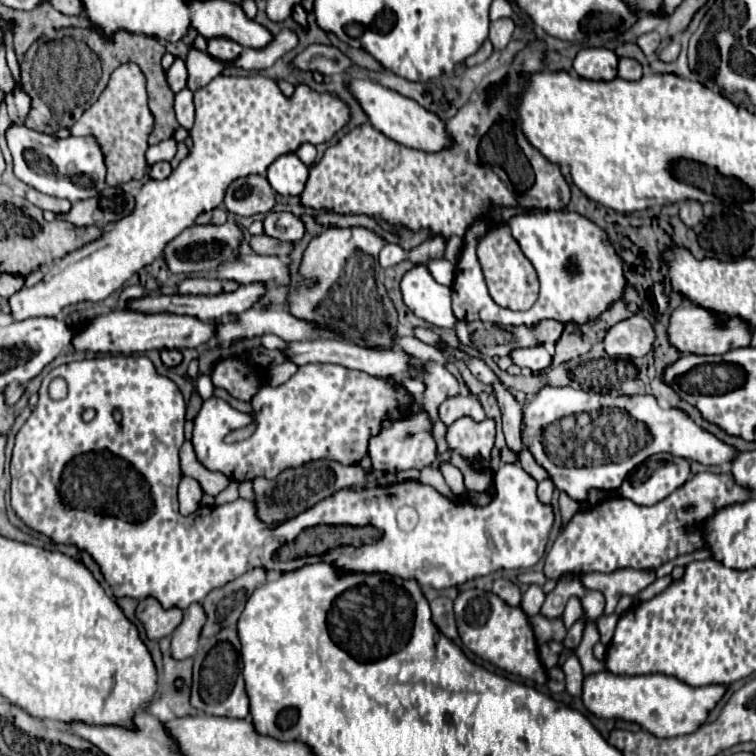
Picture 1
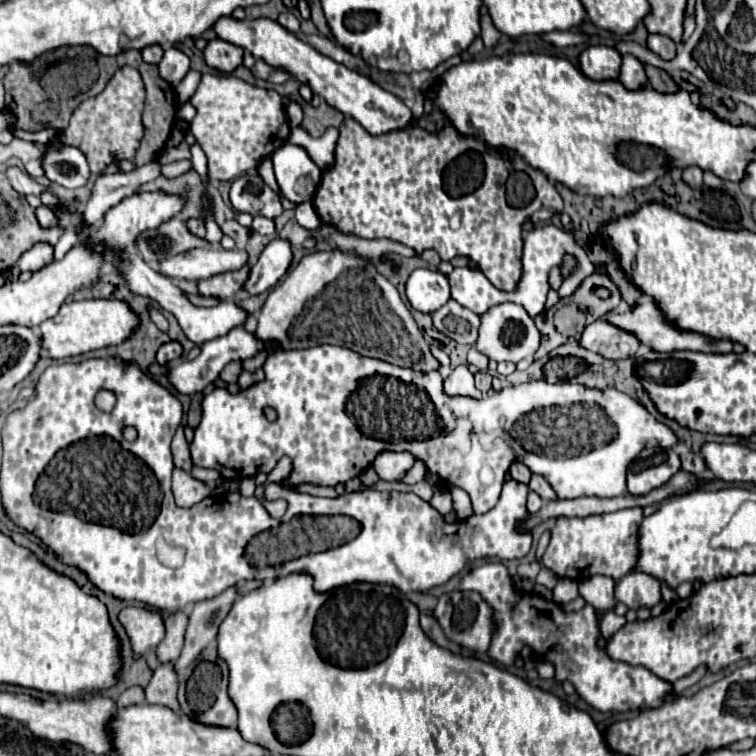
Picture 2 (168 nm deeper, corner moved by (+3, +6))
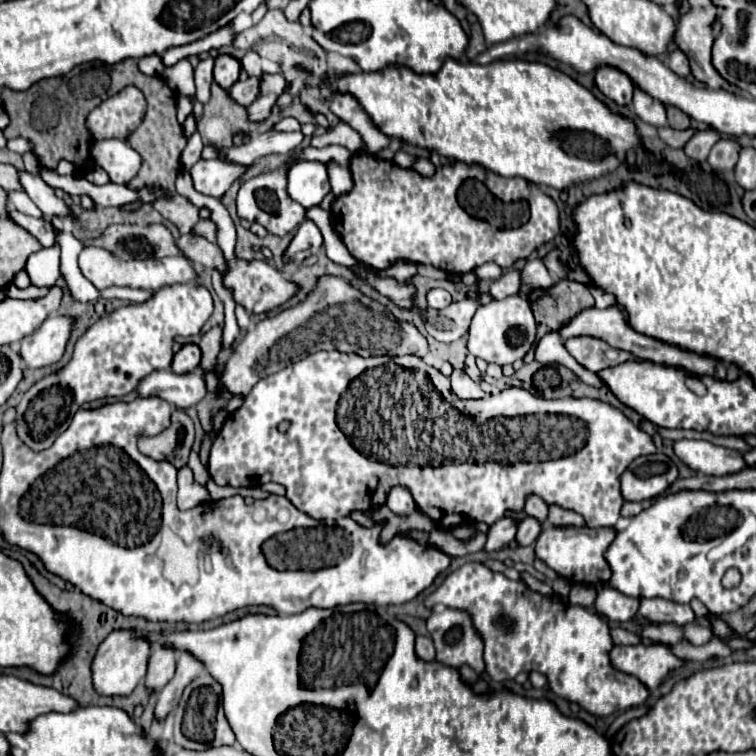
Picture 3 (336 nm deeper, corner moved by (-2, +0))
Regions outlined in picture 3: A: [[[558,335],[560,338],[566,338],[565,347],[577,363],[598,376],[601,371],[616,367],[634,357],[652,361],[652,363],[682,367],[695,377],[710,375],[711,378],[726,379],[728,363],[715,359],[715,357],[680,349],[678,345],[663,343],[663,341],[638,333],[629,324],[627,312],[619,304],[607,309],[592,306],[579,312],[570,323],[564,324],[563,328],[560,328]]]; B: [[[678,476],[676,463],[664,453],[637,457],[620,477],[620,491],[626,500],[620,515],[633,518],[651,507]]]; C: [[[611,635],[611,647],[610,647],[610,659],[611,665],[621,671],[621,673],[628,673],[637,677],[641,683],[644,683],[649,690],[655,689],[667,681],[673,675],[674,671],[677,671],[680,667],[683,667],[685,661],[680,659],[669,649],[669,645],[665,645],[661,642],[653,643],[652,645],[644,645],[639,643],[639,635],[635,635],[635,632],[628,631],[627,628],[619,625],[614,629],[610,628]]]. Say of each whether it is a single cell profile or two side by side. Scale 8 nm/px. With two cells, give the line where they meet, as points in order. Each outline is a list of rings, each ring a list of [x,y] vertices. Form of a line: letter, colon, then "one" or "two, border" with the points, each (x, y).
A: two, border (566, 340), (570, 337), (582, 335), (601, 338), (610, 346), (627, 350), (633, 356)
B: two, border (655, 498), (640, 500), (626, 501)
C: two, border (638, 644), (624, 645), (611, 645)

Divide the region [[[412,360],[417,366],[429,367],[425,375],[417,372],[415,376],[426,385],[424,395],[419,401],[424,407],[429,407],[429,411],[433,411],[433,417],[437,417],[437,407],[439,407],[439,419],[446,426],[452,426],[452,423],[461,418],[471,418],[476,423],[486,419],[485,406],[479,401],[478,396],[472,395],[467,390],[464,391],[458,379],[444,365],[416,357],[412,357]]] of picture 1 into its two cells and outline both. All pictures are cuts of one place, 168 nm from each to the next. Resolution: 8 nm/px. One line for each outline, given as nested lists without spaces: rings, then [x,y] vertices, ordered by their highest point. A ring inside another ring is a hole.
[[[412,357],[412,360],[417,366],[429,367],[429,371],[425,371],[425,375],[420,372],[415,373],[415,376],[426,385],[424,395],[419,401],[424,404],[424,407],[429,407],[429,411],[433,411],[433,417],[437,417],[437,407],[444,403],[447,398],[462,395],[464,389],[458,383],[458,379],[444,365],[416,357]]]
[[[465,390],[462,395],[447,398],[438,408],[439,419],[446,426],[452,426],[457,419],[471,418],[473,422],[481,423],[485,417],[485,406],[479,401],[478,396]]]

